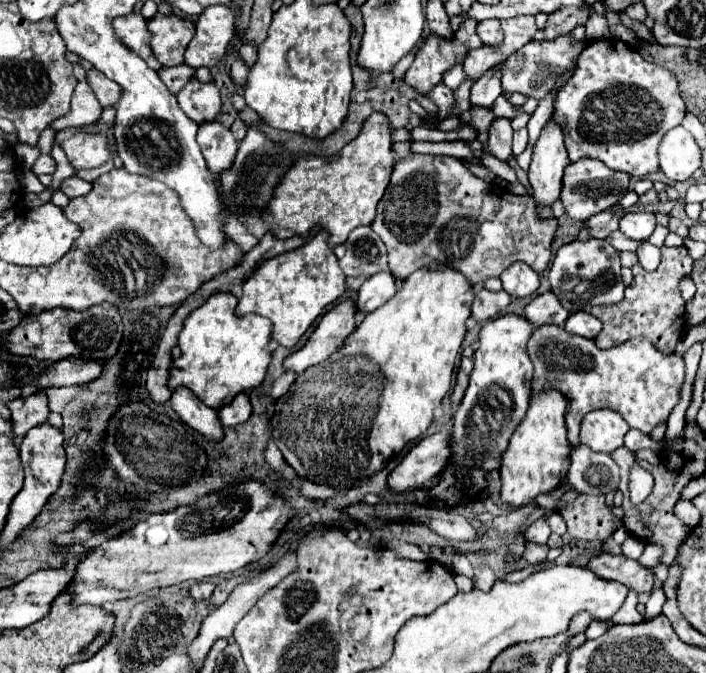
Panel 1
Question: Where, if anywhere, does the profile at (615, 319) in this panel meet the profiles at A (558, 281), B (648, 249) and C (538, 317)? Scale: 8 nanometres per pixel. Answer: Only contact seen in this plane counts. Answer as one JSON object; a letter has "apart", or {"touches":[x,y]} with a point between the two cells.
{"A":{"touches":[610,304]},"B":{"touches":[658,264]},"C":"apart"}

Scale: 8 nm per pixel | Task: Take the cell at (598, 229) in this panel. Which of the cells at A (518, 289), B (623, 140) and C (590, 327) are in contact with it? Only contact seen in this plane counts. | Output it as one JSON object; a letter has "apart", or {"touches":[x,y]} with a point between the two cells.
{"A":"apart","B":"apart","C":"apart"}

